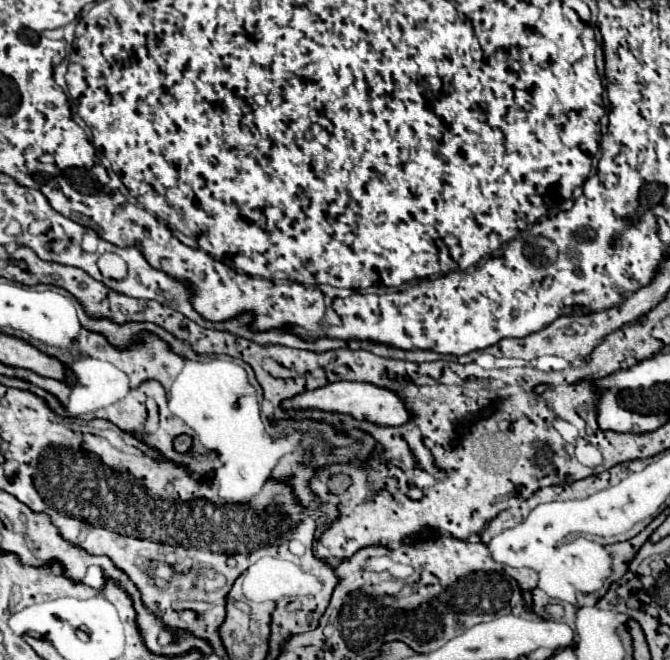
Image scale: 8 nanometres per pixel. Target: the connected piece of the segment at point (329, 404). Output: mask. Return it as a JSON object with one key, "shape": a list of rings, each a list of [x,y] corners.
{"shape":[[[333,382],[323,388],[317,388],[313,392],[305,392],[301,396],[295,396],[291,400],[285,400],[281,404],[285,410],[289,408],[319,408],[319,410],[333,410],[333,412],[343,412],[351,414],[357,420],[371,420],[381,426],[401,426],[405,422],[411,422],[417,418],[417,414],[407,406],[407,402],[393,390],[381,388],[369,382]]]}

